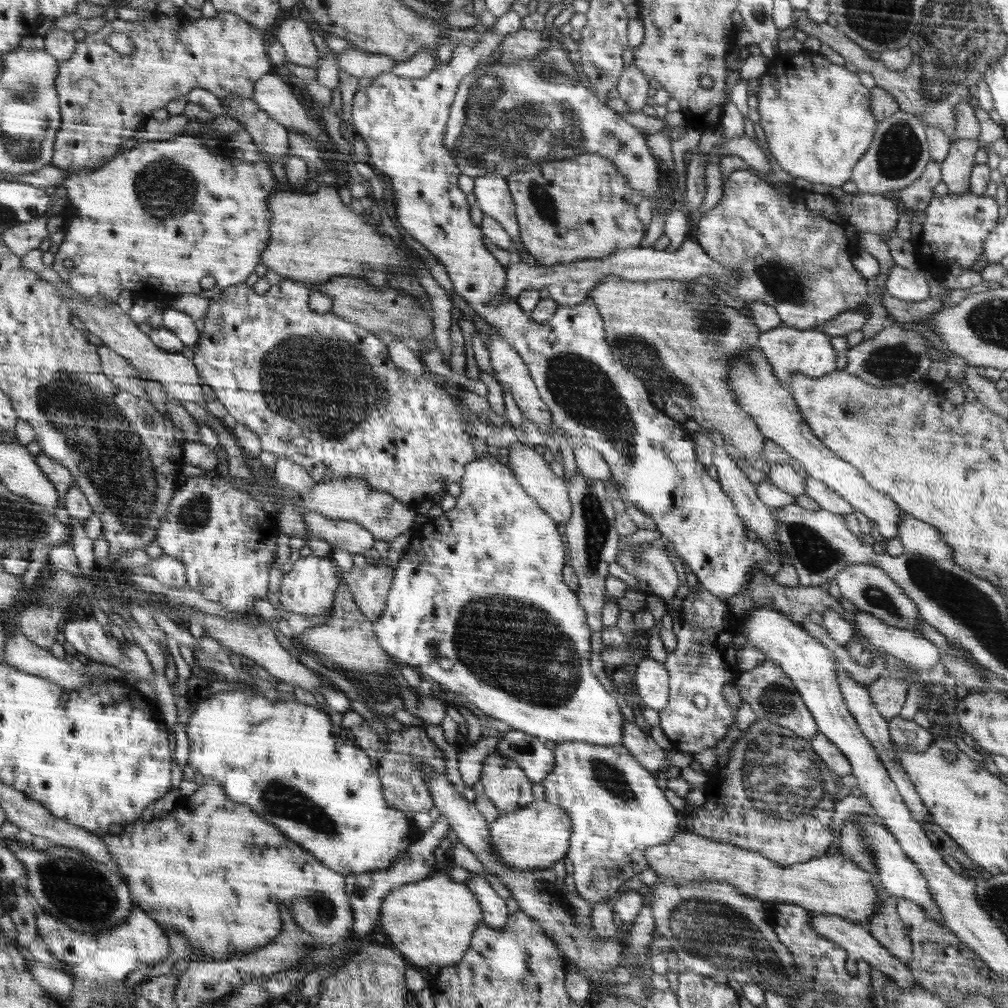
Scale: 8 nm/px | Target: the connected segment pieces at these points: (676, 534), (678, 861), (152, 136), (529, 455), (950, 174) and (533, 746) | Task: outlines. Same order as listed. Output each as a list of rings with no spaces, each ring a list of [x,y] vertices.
[[[510,9],[497,17],[496,24],[488,29],[474,45],[454,43],[452,59],[447,64],[436,65],[426,77],[403,78],[388,71],[372,78],[369,86],[357,90],[351,117],[357,134],[366,142],[373,170],[388,176],[388,184],[392,188],[393,201],[398,211],[397,221],[402,228],[414,240],[426,246],[426,250],[445,266],[456,294],[494,327],[498,336],[519,352],[520,358],[530,368],[535,386],[550,408],[554,422],[565,430],[575,444],[586,442],[586,445],[602,455],[626,498],[654,519],[657,529],[673,545],[683,562],[690,566],[702,588],[725,600],[744,593],[751,570],[761,568],[771,577],[780,570],[778,556],[764,543],[754,542],[746,537],[749,528],[737,513],[732,498],[724,492],[722,484],[711,479],[700,462],[696,468],[694,442],[686,434],[684,426],[676,420],[670,420],[662,409],[656,407],[650,400],[651,390],[648,385],[636,378],[616,358],[607,343],[604,321],[594,302],[585,300],[568,307],[558,305],[553,318],[544,324],[536,324],[528,314],[524,314],[524,310],[520,310],[518,302],[506,298],[506,268],[502,268],[484,246],[481,228],[470,222],[466,193],[459,186],[460,169],[455,156],[444,144],[445,129],[460,81],[478,66],[478,62],[487,62],[488,56],[499,48],[504,37],[522,29],[522,18]]]
[[[687,828],[686,832],[668,841],[668,845],[646,847],[644,858],[648,868],[652,868],[661,880],[675,880],[680,884],[711,878],[723,880],[748,898],[760,899],[765,905],[770,901],[792,903],[805,910],[839,915],[865,927],[870,918],[876,916],[879,905],[879,893],[871,881],[871,874],[840,852],[792,866],[778,866],[758,852],[712,841]]]
[[[187,114],[172,115],[167,121],[160,122],[156,119],[147,121],[143,128],[137,133],[135,138],[140,144],[150,141],[168,141],[176,139],[186,130],[186,126],[190,124],[191,118]]]
[[[522,443],[510,445],[508,450],[508,462],[514,470],[518,483],[528,491],[528,495],[539,502],[542,508],[556,522],[566,524],[572,514],[572,505],[570,502],[569,492],[564,483],[564,479],[558,477],[550,465],[543,458],[542,454],[536,453],[532,446],[525,446]]]
[[[977,138],[951,142],[948,154],[941,162],[941,181],[947,184],[948,194],[957,195],[969,191],[971,172],[976,165],[974,154],[982,147]]]
[[[516,729],[502,734],[495,752],[506,755],[520,765],[530,782],[542,783],[555,766],[553,750],[547,748],[538,737]]]

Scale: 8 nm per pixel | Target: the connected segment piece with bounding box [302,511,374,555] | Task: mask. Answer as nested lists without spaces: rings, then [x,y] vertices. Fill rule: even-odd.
[[[310,512],[302,514],[306,532],[331,544],[332,548],[343,548],[350,554],[363,554],[372,548],[374,535],[360,523],[329,519],[323,514]]]

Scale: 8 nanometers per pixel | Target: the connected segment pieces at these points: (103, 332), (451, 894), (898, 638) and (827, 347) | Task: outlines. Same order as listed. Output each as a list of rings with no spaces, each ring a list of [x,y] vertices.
[[[70,295],[65,298],[70,307],[74,309],[74,315],[85,323],[87,330],[102,339],[103,344],[129,358],[144,379],[158,380],[180,401],[194,401],[202,405],[206,403],[206,394],[202,392],[204,386],[200,384],[199,368],[190,358],[184,356],[183,353],[172,353],[161,349],[152,341],[150,335],[144,334],[142,328],[136,324],[137,322],[126,313],[98,308],[98,306],[88,306],[88,303],[74,300],[74,298],[70,298]]]
[[[440,868],[420,882],[392,887],[389,894],[381,900],[380,908],[379,923],[384,928],[386,938],[390,938],[393,948],[399,950],[404,958],[418,966],[436,964],[445,967],[460,962],[470,948],[471,938],[480,928],[480,922],[484,923],[483,907],[474,891],[468,890],[465,883],[455,882]]]
[[[859,610],[854,620],[853,628],[867,640],[867,645],[903,660],[916,670],[930,668],[941,660],[939,648],[920,633],[886,624],[866,611]]]
[[[786,325],[763,332],[760,336],[758,347],[766,356],[768,363],[778,376],[778,380],[786,386],[794,373],[802,373],[811,378],[821,378],[826,374],[836,372],[836,355],[832,336],[815,329],[799,330]]]

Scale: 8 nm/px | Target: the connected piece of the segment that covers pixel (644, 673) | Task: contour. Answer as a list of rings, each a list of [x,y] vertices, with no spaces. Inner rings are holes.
[[[646,656],[637,665],[635,683],[643,704],[661,711],[670,697],[670,674],[667,667],[656,659]]]

